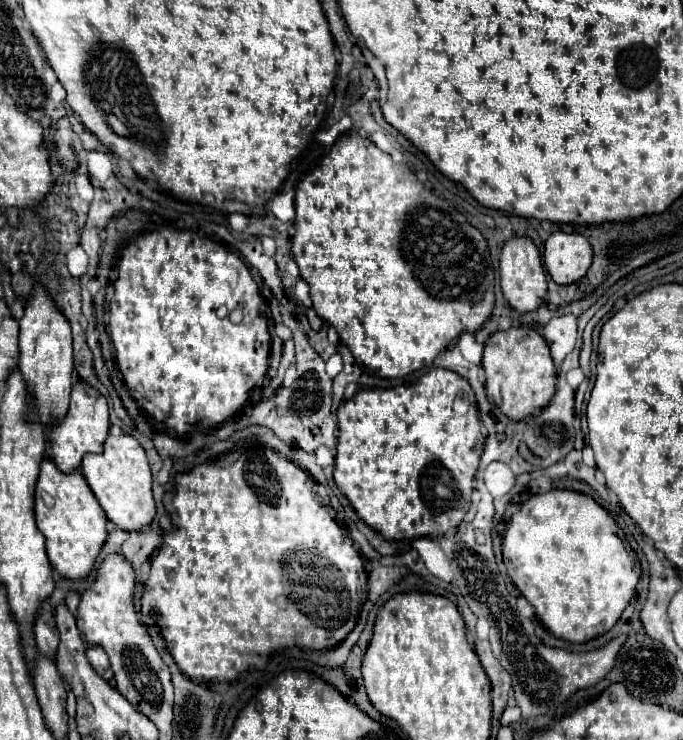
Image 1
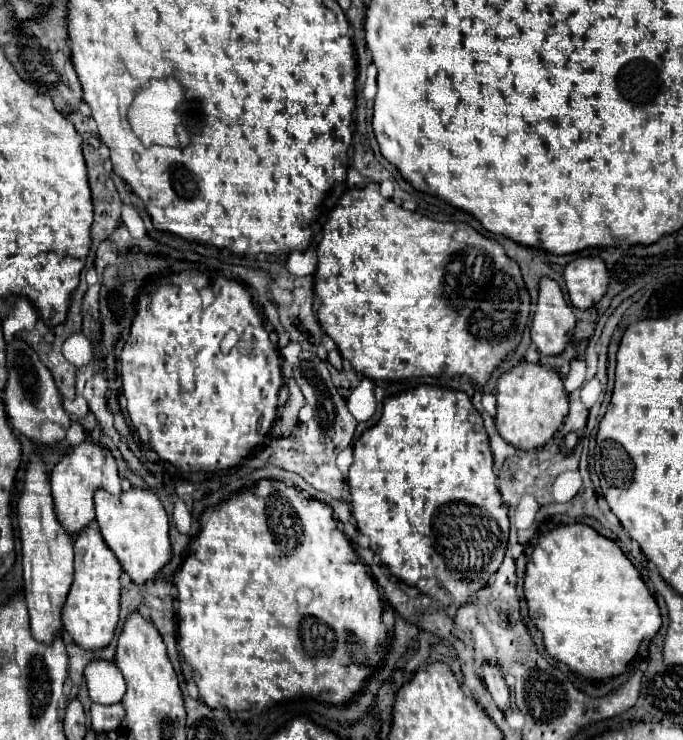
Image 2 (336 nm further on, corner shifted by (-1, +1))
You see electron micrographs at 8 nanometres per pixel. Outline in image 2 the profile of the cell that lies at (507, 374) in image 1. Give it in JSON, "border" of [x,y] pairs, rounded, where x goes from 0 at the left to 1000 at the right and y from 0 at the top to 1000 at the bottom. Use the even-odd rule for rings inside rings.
{"border":[[[764,486],[729,511],[726,549],[729,557],[723,568],[732,589],[755,605],[779,608],[796,603],[820,578],[826,562],[832,559],[832,532],[814,500]]]}

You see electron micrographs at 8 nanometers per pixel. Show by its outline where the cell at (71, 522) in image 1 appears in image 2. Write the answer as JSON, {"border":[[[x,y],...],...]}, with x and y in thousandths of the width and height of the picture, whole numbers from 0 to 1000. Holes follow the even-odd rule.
{"border":[[[141,705],[129,708],[123,716],[117,716],[114,727],[108,730],[108,786],[102,792],[102,800],[97,805],[94,822],[91,822],[91,843],[94,851],[102,857],[102,862],[126,876],[149,876],[158,873],[170,843],[173,843],[173,824],[176,824],[176,773],[179,765],[167,746],[155,738],[149,730],[149,722],[143,719]]]}

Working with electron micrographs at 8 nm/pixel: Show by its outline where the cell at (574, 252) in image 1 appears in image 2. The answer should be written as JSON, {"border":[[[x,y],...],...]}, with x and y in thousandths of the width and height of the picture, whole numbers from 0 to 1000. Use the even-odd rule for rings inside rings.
{"border":[[[843,349],[826,362],[826,381],[843,416],[864,416],[878,408],[890,389],[887,359],[878,349]]]}

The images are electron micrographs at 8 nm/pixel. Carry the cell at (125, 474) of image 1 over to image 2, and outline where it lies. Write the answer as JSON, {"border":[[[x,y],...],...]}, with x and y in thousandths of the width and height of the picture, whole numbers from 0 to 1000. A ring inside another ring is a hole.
{"border":[[[152,659],[138,668],[141,681],[141,705],[143,714],[161,738],[161,743],[176,757],[179,768],[199,789],[211,789],[223,781],[252,751],[246,730],[246,697],[234,673],[223,662],[190,659],[164,670]]]}

